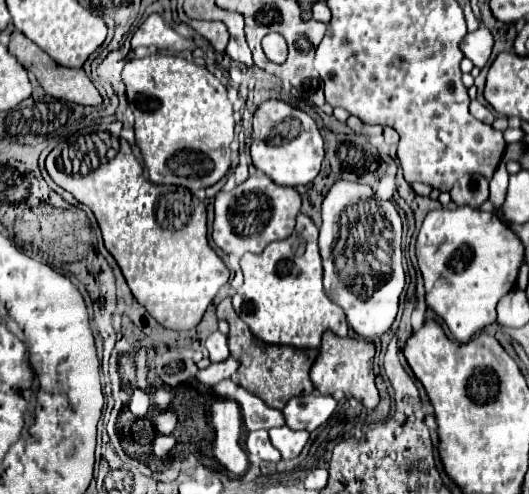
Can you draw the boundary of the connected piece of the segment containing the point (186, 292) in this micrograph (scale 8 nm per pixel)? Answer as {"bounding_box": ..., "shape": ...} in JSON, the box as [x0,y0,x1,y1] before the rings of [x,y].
{"bounding_box":[46,139,230,331],"shape":[[[120,139],[120,149],[112,161],[86,175],[72,167],[74,161],[64,155],[64,145],[66,141],[50,151],[46,171],[54,183],[92,209],[104,245],[120,265],[132,295],[160,325],[178,331],[194,329],[218,289],[230,279],[228,267],[208,245],[204,203],[186,187],[150,183],[124,139]]]}

